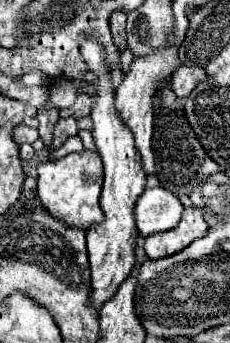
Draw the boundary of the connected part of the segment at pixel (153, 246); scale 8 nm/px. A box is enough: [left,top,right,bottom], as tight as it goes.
[144,206,208,260]

